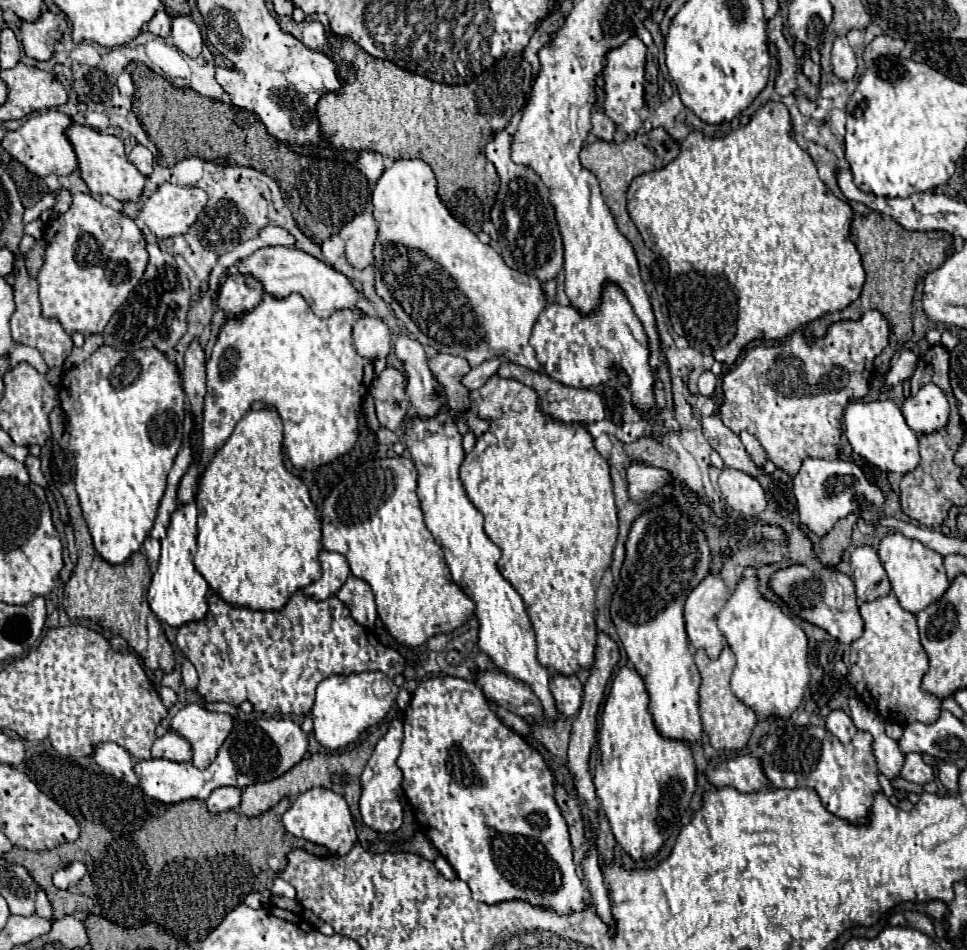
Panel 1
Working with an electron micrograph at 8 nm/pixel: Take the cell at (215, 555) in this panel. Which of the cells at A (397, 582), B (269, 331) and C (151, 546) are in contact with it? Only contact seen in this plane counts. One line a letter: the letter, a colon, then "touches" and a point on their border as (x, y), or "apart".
A: touches (321, 529)
B: touches (282, 428)
C: apart

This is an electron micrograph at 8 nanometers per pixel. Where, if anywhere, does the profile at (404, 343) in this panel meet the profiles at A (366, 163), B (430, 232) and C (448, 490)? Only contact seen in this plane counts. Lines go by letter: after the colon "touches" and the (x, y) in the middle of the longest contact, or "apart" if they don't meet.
A: apart
B: touches (417, 340)
C: touches (429, 415)

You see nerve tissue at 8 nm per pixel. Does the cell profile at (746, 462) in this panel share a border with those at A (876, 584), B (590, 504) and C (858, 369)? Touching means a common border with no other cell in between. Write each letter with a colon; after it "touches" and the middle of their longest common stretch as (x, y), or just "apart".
A: apart
B: apart
C: touches (725, 424)

